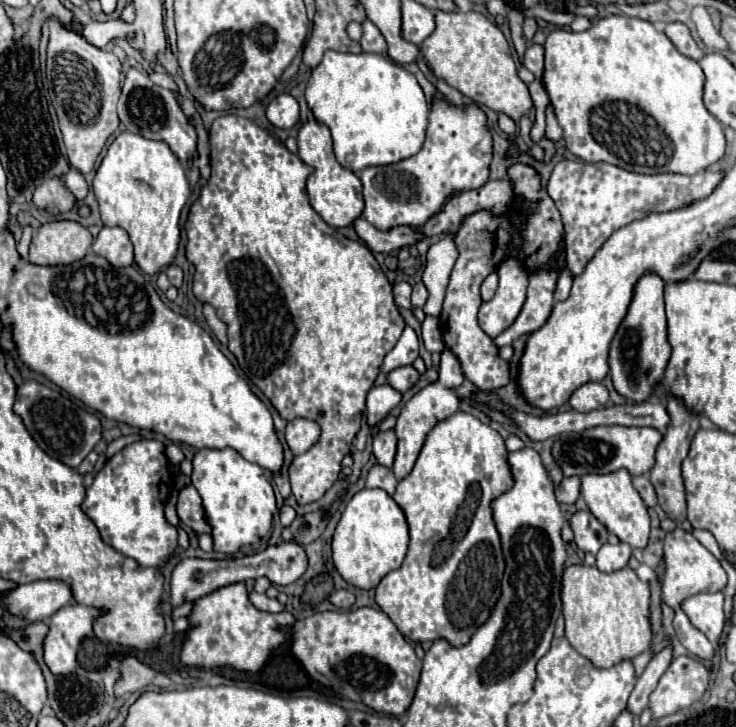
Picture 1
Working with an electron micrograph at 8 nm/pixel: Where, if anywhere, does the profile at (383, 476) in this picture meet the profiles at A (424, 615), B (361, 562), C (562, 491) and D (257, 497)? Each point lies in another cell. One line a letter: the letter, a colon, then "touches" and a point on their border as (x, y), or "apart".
A: touches (395, 489)
B: touches (379, 488)
C: apart
D: apart

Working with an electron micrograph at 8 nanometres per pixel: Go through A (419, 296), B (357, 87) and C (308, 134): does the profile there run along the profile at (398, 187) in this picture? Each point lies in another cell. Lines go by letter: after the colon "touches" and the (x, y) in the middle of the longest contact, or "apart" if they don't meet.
A: apart
B: touches (405, 157)
C: touches (361, 192)

